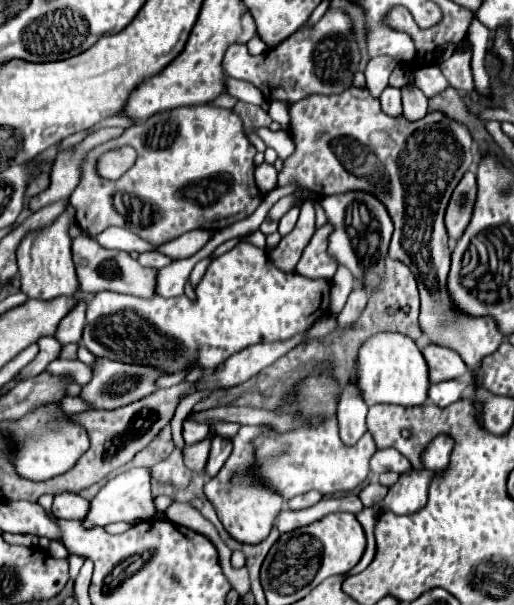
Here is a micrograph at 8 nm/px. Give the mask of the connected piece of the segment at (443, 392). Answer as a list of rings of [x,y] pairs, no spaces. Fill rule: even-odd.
[[[447,380],[441,384],[433,384],[429,388],[429,402],[445,408],[445,406],[461,400],[463,392],[465,392],[465,384],[461,380]]]

